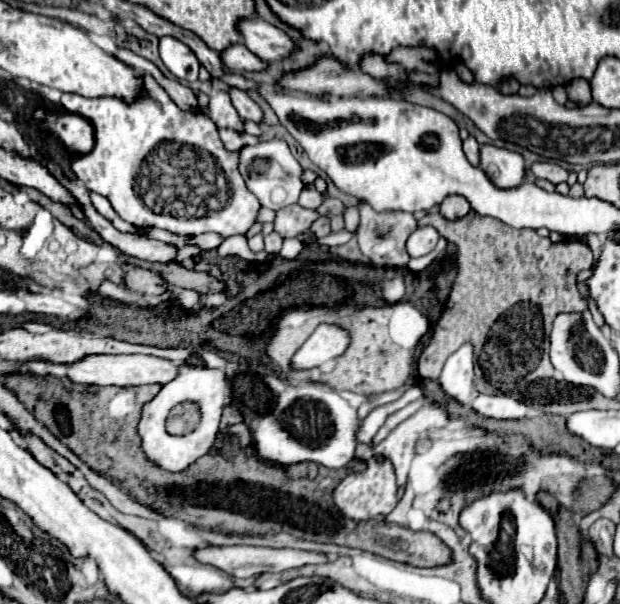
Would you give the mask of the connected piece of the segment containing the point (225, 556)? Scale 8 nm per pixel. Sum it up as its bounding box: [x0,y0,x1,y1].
[193,546,327,578]

